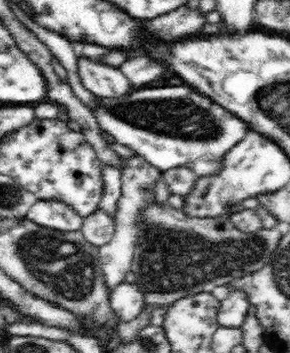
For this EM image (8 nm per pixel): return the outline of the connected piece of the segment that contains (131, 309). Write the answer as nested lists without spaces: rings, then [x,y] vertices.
[[[120,283],[109,296],[111,309],[119,322],[137,319],[146,305],[144,295],[135,283]]]

